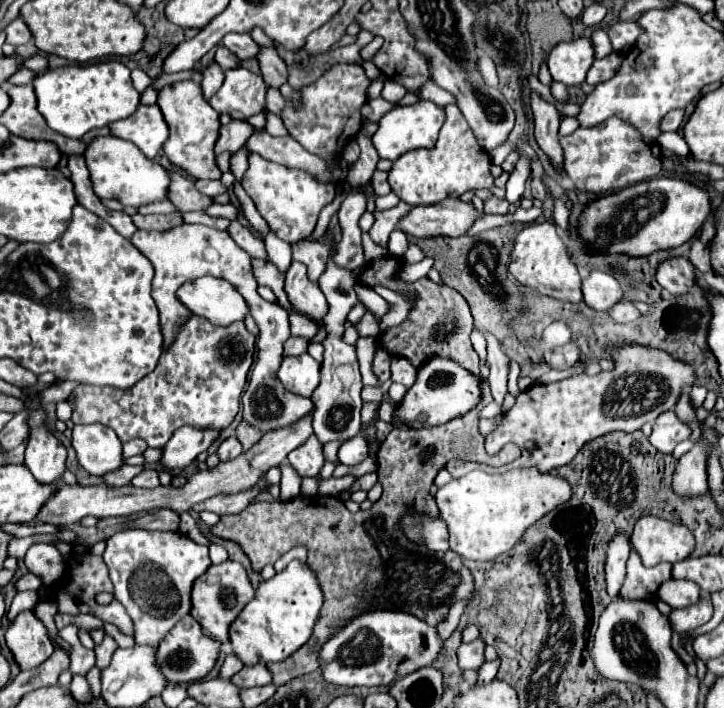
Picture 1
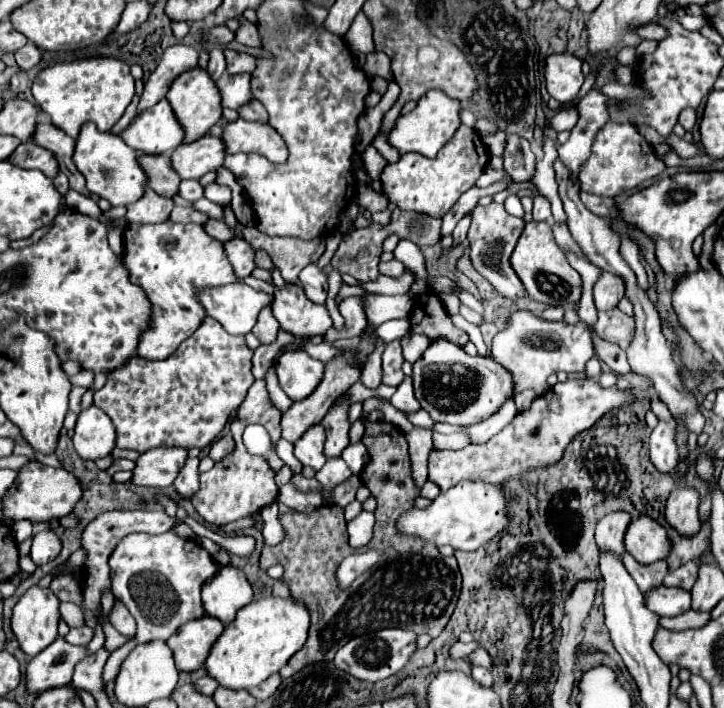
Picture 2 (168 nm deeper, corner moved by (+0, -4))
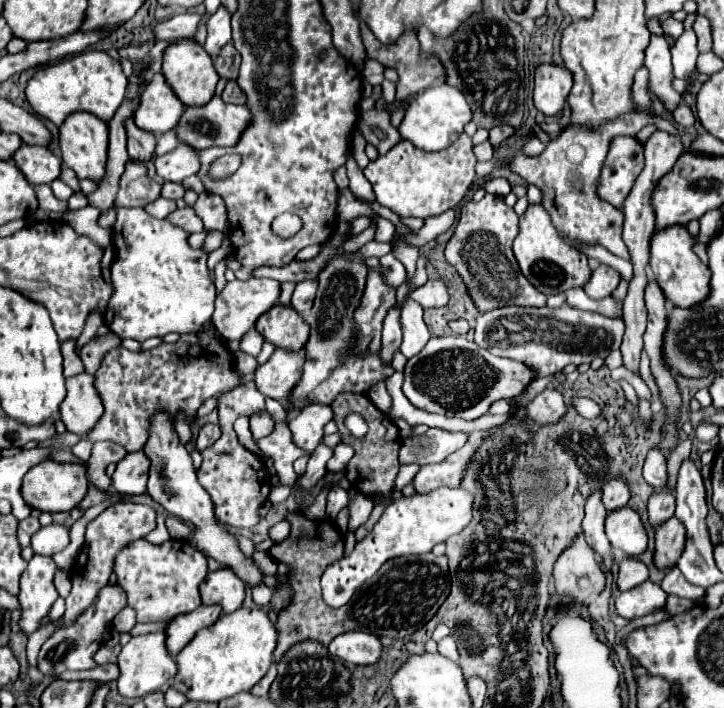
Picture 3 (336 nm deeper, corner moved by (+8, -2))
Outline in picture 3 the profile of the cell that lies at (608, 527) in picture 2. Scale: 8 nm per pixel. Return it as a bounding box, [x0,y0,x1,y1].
[603,478,629,512]

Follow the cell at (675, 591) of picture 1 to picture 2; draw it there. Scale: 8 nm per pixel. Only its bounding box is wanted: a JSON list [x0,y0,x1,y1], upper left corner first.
[645,586,691,616]

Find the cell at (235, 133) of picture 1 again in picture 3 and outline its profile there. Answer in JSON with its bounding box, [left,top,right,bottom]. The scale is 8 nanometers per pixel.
[155,144,201,182]

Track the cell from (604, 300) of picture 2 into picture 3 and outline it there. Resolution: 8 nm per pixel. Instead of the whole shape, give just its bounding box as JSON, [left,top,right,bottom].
[583,264,621,300]

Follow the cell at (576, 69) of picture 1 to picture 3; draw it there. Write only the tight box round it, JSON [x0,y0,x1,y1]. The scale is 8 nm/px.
[533,64,573,116]

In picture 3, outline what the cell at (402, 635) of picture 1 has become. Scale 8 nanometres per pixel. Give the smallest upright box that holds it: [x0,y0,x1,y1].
[329,632,383,666]

